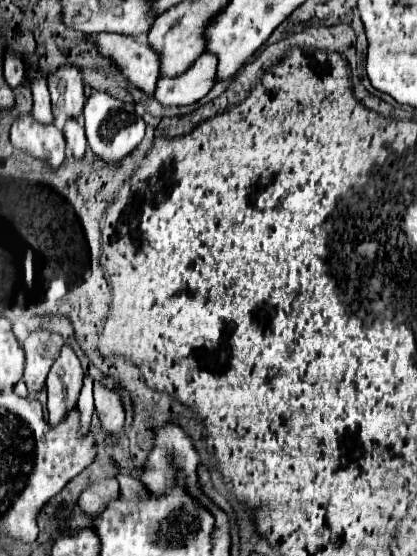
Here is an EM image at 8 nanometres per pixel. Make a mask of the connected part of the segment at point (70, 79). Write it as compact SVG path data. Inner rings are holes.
M62 65L48 77L48 91L52 97L54 119L82 117L82 107L86 103L82 73L76 65Z

